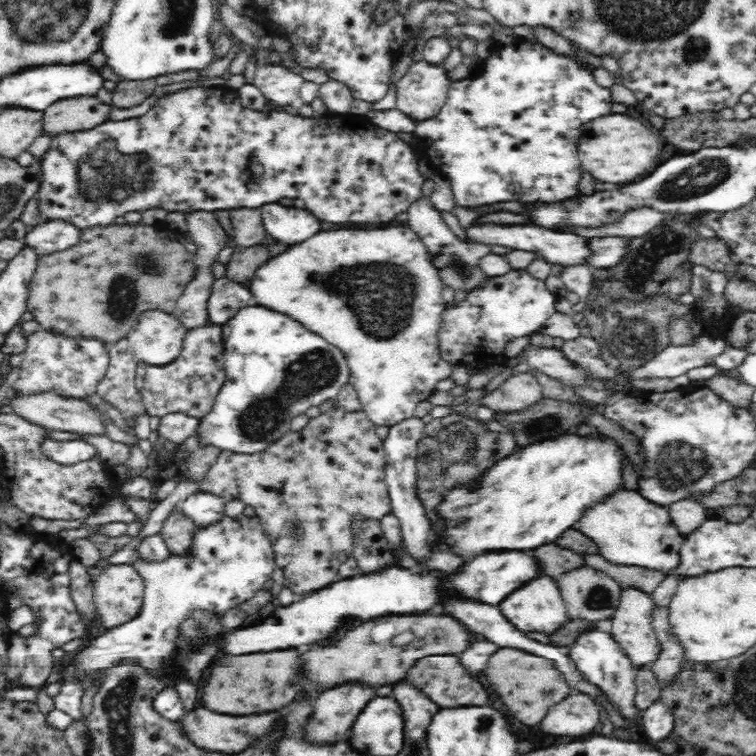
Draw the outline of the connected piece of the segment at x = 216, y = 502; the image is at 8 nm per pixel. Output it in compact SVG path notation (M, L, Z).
M202 490L192 493L179 504L179 509L192 517L195 525L207 525L225 515L226 499Z

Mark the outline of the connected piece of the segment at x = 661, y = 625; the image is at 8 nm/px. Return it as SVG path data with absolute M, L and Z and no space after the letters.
M655 606L652 612L652 624L661 649L649 667L663 688L676 680L676 676L685 665L682 660L683 648L669 628L667 607Z

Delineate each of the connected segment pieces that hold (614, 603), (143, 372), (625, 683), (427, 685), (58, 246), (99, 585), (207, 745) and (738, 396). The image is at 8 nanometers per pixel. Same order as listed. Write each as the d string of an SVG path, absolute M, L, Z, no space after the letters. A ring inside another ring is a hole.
M586 565L570 570L562 578L558 578L558 588L564 598L568 618L572 621L586 620L595 623L598 620L611 619L620 602L620 583L603 570L589 568Z
M213 324L186 332L180 356L169 364L152 366L138 362L135 385L145 413L161 418L171 412L184 412L200 419L212 410L225 379L221 331L218 325Z
M594 627L584 629L575 636L572 646L570 646L570 657L576 663L576 668L582 671L582 675L586 675L586 679L590 680L592 684L602 687L604 693L610 697L610 701L622 711L622 715L630 722L630 732L633 734L640 732L641 711L633 707L636 692L635 668L613 636Z
M440 654L440 656L424 656L420 660L416 660L414 668L410 670L412 680L416 680L416 684L420 684L420 688L424 688L424 692L428 692L428 696L432 696L432 700L436 704L440 704L441 708L460 708L472 706L488 706L490 696L488 690L482 686L482 682L478 682L476 678L472 678L472 674L462 666L460 658L454 654Z
M61 220L42 222L28 229L25 244L32 245L38 256L52 254L74 246L79 239L80 230Z
M102 564L95 571L91 591L96 618L101 626L110 630L132 620L139 611L143 597L144 583L131 564Z
M194 708L190 712L186 712L186 716L182 718L183 734L186 738L200 750L206 752L224 752L224 754L236 754L248 748L248 744L252 744L252 740L256 740L256 736L262 736L264 732L268 732L268 724L272 724L272 716L276 716L276 712L272 714L264 714L264 716L224 716L224 714L216 714L210 712L208 708Z
M717 374L705 380L705 386L736 408L749 406L755 392L755 387L724 374Z

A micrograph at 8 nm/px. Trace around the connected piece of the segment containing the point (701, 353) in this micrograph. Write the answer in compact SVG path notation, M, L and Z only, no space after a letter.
M700 335L692 344L668 346L646 365L630 372L630 382L642 378L674 378L692 368L714 365L714 358L724 354L729 342L725 337Z

